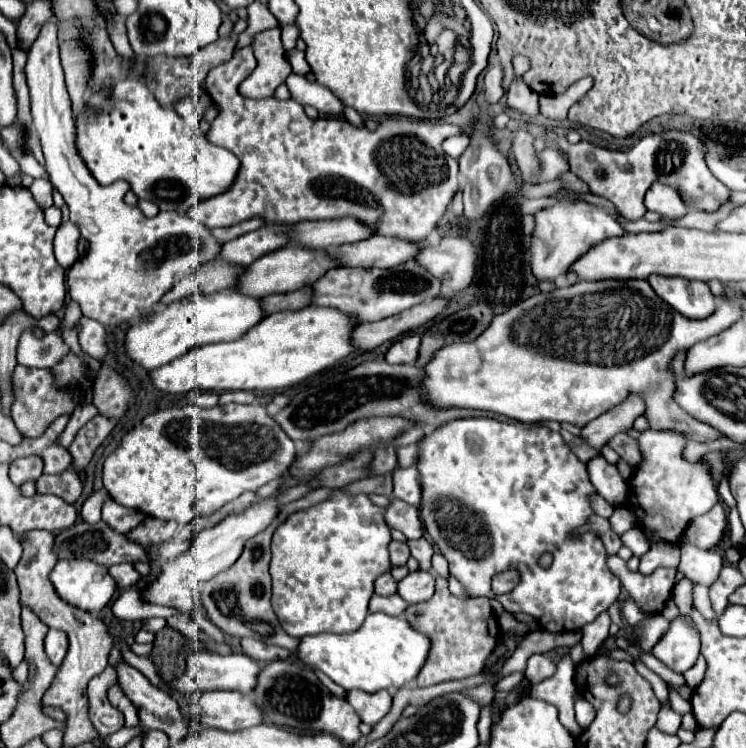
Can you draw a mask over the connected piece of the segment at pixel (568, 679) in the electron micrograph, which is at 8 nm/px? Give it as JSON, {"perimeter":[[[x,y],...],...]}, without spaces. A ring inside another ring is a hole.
{"perimeter":[[[563,656],[561,662],[557,664],[555,676],[531,686],[531,696],[541,698],[541,700],[551,702],[553,706],[557,706],[561,724],[569,732],[571,730],[581,732],[579,724],[575,722],[575,714],[573,714],[573,696],[577,692],[573,676],[575,676],[575,664],[571,662],[569,656]]]}

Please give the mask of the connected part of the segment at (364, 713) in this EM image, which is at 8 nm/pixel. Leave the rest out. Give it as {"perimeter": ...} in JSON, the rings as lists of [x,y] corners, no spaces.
{"perimeter":[[[349,690],[347,702],[355,708],[361,722],[375,726],[381,718],[385,718],[389,714],[393,696],[389,694],[389,690],[379,690],[379,692],[373,692],[373,694],[361,692],[361,690]]]}

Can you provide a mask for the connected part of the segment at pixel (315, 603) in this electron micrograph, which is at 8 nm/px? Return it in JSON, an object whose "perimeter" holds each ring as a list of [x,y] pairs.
{"perimeter":[[[333,488],[325,502],[291,514],[277,526],[271,538],[273,610],[291,636],[323,632],[353,632],[365,616],[373,596],[375,580],[391,570],[387,546],[391,532],[385,522],[385,508],[375,506],[369,494],[351,494]]]}

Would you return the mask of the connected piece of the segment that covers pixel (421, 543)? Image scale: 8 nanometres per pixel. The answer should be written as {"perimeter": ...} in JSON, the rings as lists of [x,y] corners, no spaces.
{"perimeter":[[[419,538],[419,540],[409,540],[407,542],[411,548],[411,556],[421,564],[423,570],[431,570],[431,556],[433,556],[433,546],[427,538]]]}

